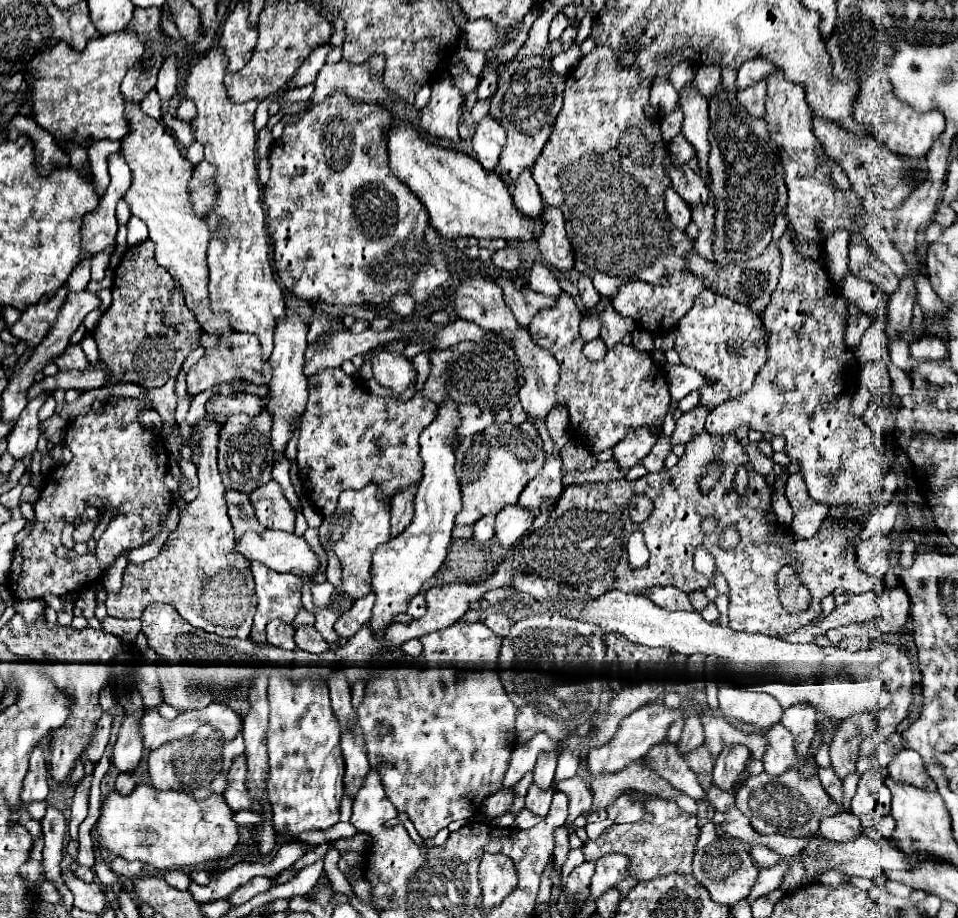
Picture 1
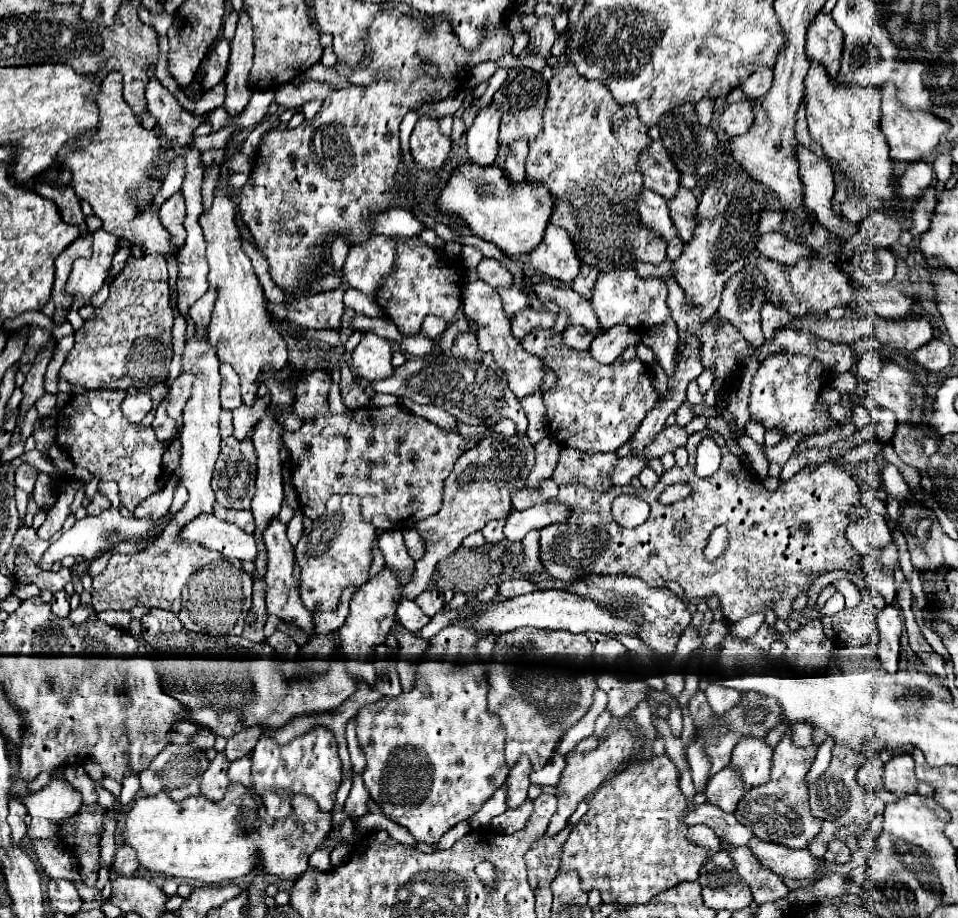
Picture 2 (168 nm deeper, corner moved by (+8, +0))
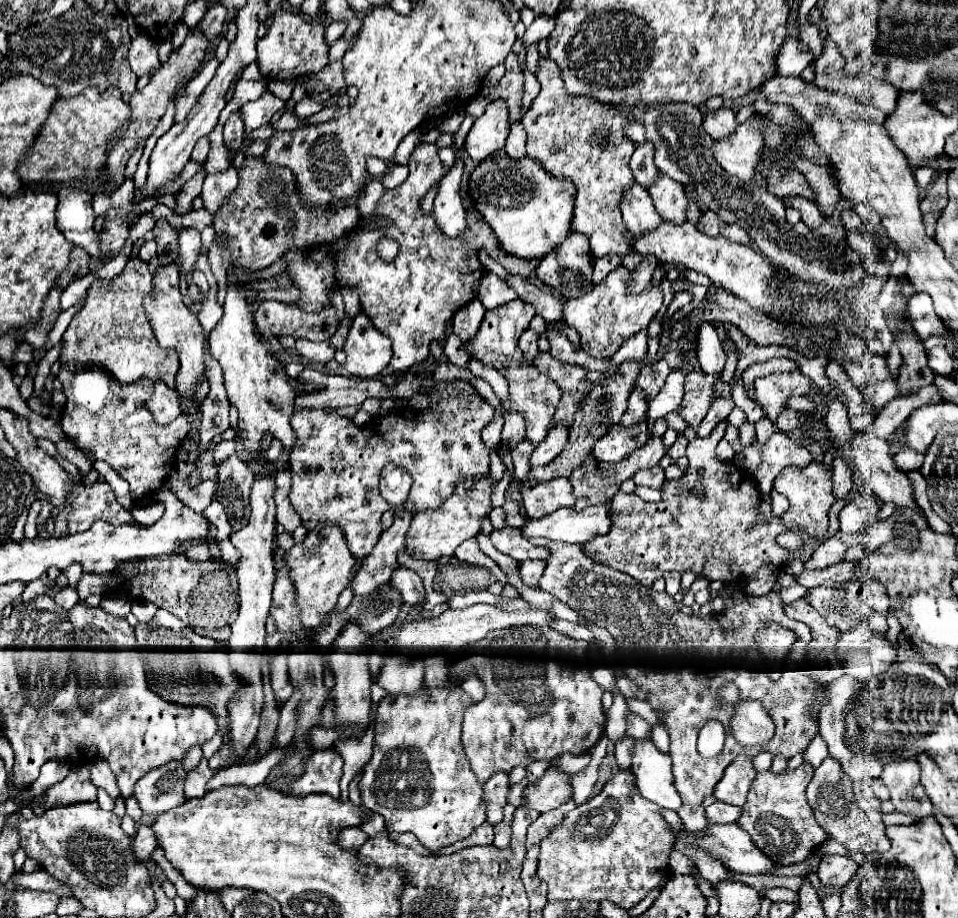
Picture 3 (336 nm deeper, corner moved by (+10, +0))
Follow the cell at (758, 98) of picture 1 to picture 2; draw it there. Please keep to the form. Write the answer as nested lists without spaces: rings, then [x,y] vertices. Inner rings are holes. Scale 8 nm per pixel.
[[[734,102],[728,108],[724,108],[720,120],[718,120],[718,128],[728,134],[730,138],[740,136],[744,132],[748,132],[748,128],[752,126],[752,106],[750,102]]]

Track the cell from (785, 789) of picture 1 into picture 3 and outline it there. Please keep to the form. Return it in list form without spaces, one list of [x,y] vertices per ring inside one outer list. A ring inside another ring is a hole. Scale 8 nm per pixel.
[[[802,762],[796,770],[784,770],[780,774],[772,770],[760,772],[748,794],[748,802],[742,806],[742,816],[738,818],[738,826],[750,834],[754,844],[782,866],[806,860],[828,836],[814,820],[814,814],[804,798],[804,790],[812,780],[812,774],[814,768],[808,762]]]

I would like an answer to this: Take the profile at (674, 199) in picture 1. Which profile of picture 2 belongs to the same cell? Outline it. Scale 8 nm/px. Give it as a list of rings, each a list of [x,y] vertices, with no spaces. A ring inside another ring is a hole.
[[[644,188],[638,194],[636,204],[638,204],[638,212],[640,212],[640,222],[644,222],[644,226],[648,226],[648,230],[652,230],[654,234],[660,234],[666,242],[676,236],[676,228],[670,220],[668,206],[662,196]]]

